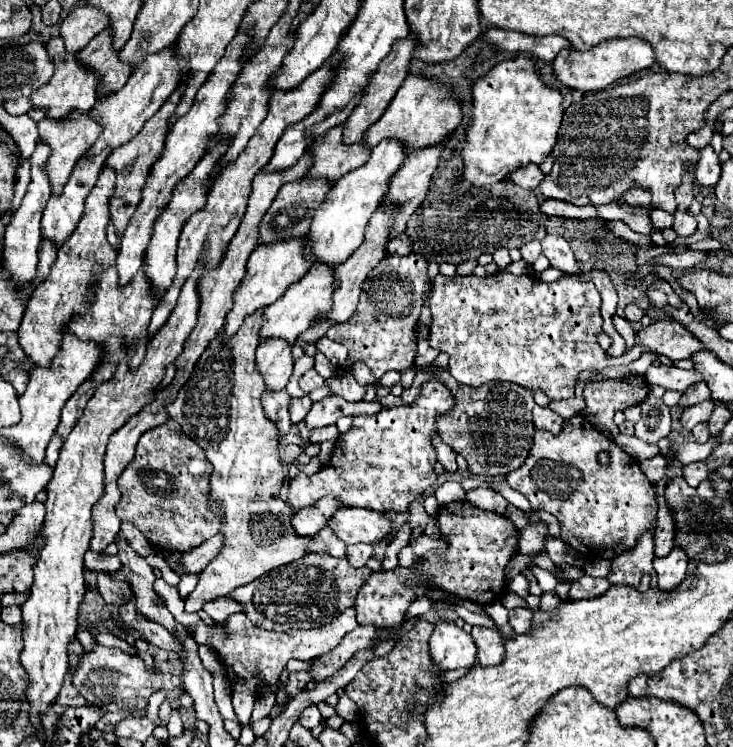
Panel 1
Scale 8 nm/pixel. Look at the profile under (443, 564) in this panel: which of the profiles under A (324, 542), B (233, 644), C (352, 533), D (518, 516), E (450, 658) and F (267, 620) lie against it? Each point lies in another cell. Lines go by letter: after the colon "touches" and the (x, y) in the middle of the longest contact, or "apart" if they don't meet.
A: apart
B: touches (355, 616)
C: apart
D: touches (513, 522)
E: apart
F: touches (360, 587)

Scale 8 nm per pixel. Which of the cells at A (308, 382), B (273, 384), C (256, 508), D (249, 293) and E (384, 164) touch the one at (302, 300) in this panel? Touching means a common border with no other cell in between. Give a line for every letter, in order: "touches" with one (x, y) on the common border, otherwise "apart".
A: apart
B: touches (279, 339)
C: touches (260, 325)
D: touches (289, 287)
E: touches (323, 263)

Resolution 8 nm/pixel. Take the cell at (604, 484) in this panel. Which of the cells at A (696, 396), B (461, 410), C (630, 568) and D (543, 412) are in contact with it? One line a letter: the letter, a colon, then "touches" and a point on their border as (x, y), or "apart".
A: apart
B: touches (527, 454)
C: touches (633, 546)
D: touches (551, 431)

